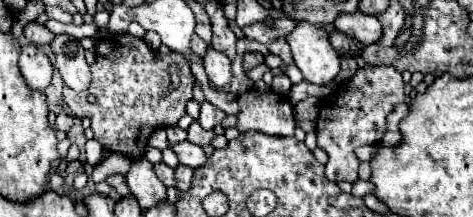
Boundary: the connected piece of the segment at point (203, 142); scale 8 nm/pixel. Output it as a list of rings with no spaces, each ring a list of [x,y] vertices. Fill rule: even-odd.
[[[193,122],[191,126],[189,126],[189,130],[187,130],[187,140],[189,142],[193,142],[193,144],[197,144],[197,146],[207,146],[207,144],[211,144],[211,140],[215,138],[215,132],[213,130],[203,130],[201,126],[199,126],[199,122]]]

